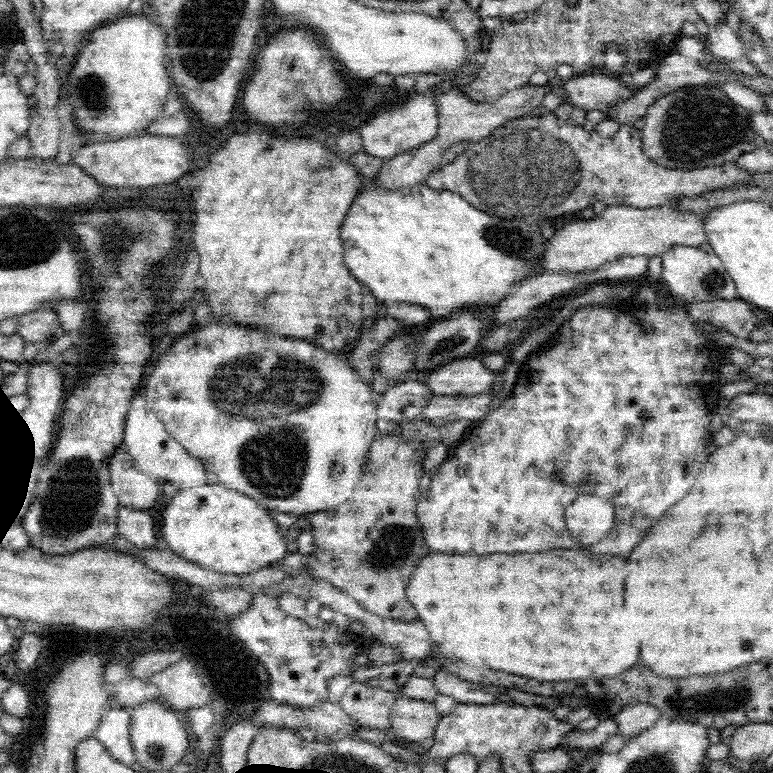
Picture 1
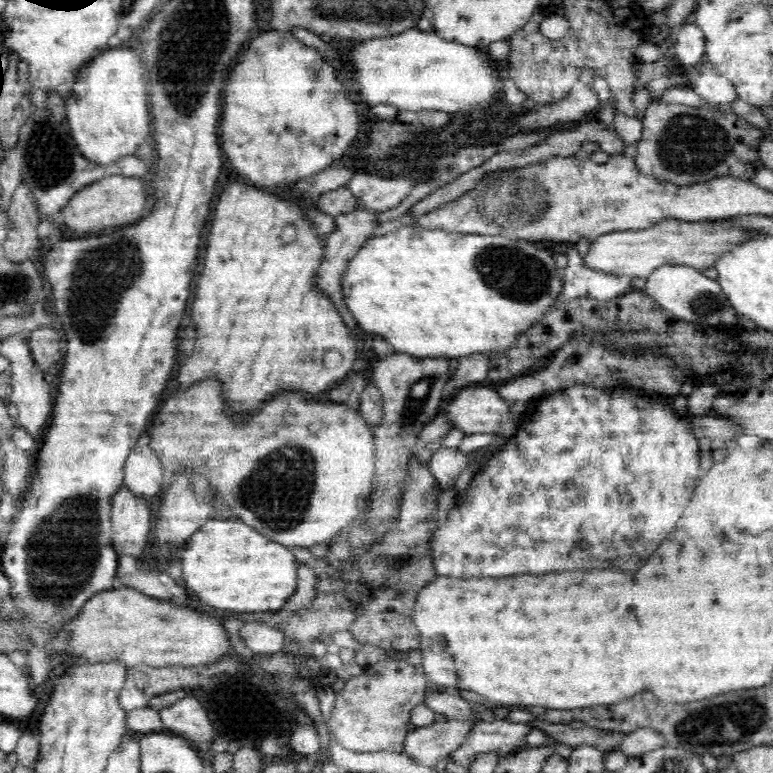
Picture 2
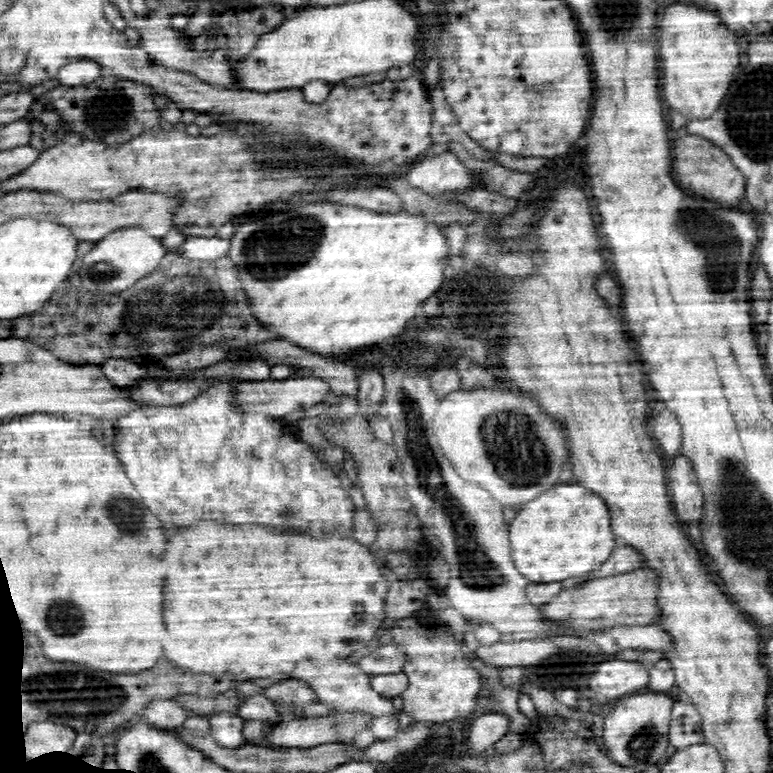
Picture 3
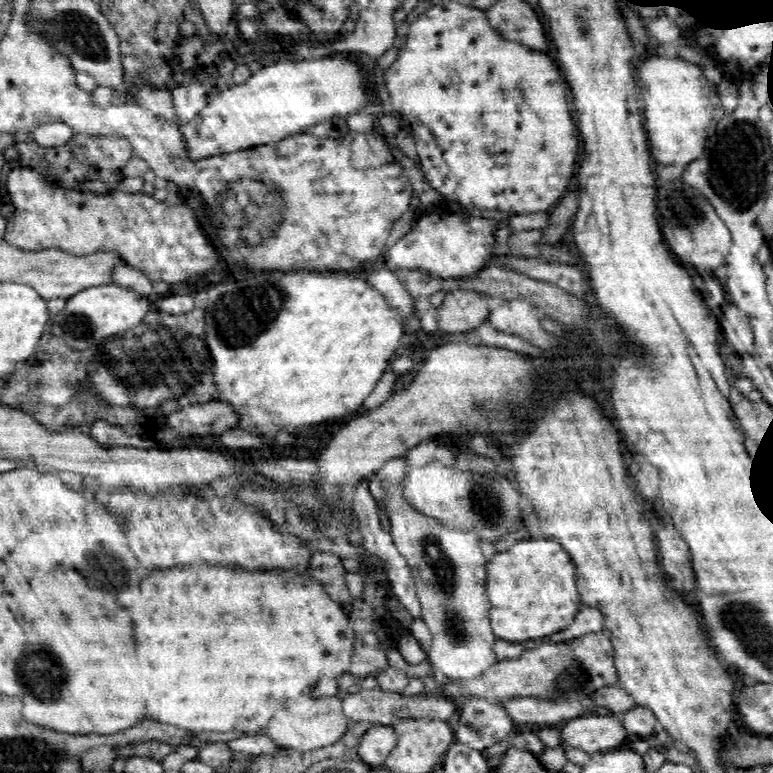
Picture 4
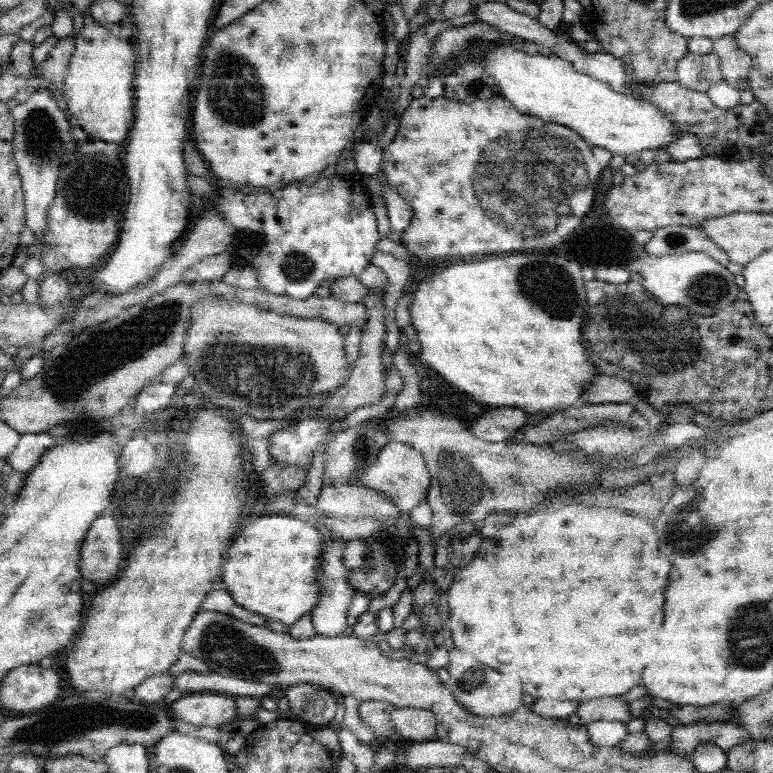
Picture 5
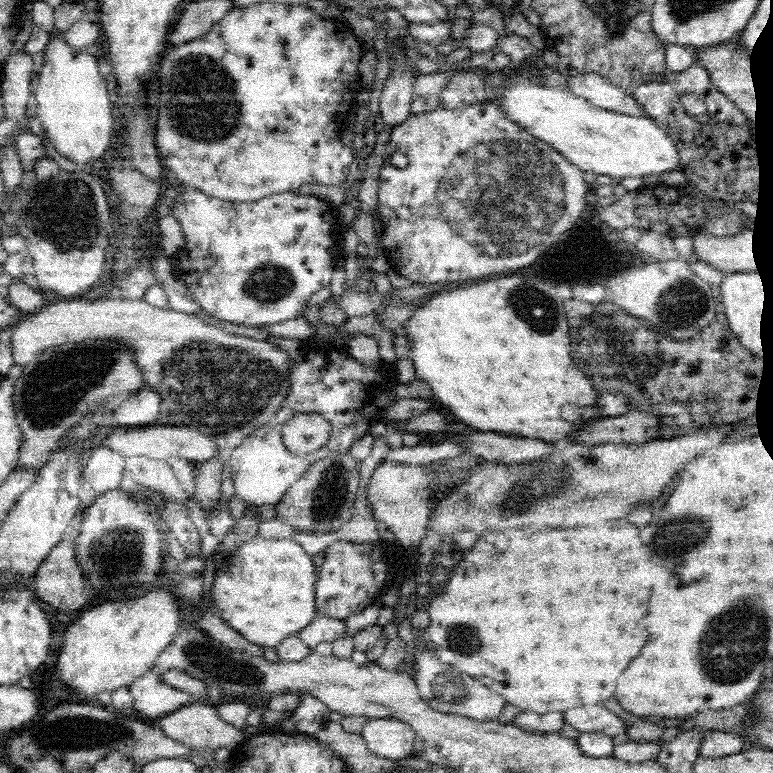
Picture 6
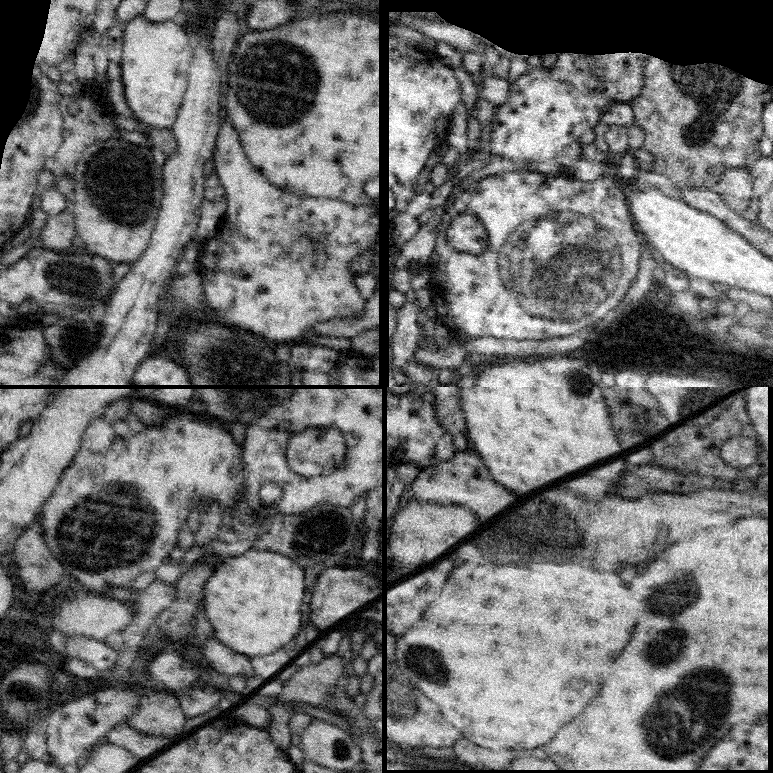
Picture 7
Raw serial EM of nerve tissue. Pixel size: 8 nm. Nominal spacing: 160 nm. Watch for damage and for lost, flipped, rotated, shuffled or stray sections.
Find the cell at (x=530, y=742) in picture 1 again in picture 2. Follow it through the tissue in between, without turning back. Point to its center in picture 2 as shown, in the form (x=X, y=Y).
(x=506, y=739)

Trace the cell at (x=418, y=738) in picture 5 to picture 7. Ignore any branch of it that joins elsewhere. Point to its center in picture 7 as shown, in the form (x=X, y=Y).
(x=326, y=745)

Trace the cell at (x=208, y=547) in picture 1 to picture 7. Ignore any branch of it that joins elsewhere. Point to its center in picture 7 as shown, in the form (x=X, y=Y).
(x=254, y=601)

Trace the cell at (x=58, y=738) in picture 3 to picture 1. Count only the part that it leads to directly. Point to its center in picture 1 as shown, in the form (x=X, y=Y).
(x=755, y=743)

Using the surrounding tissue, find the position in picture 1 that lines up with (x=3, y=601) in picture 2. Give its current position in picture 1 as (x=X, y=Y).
(x=4, y=558)

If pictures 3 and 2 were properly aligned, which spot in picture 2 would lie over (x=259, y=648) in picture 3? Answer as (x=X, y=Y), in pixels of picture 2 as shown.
(x=552, y=677)

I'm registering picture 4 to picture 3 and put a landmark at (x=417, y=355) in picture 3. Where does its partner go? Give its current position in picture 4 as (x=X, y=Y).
(x=396, y=413)

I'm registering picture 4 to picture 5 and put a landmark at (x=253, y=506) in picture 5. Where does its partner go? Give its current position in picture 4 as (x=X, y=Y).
(x=536, y=529)

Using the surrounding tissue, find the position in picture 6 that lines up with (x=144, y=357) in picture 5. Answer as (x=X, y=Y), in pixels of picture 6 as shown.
(x=118, y=376)

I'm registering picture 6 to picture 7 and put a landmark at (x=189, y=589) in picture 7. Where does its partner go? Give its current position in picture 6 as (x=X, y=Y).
(x=210, y=595)

